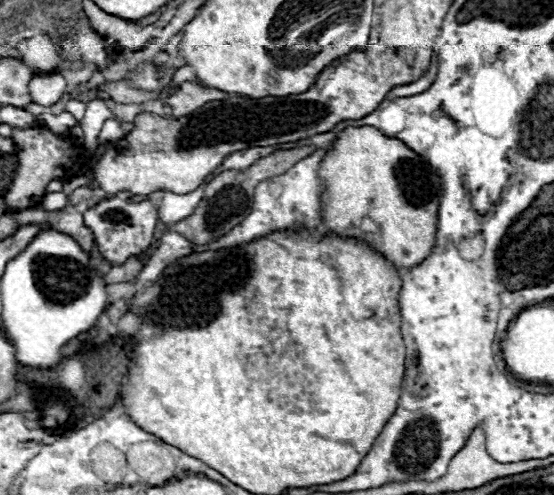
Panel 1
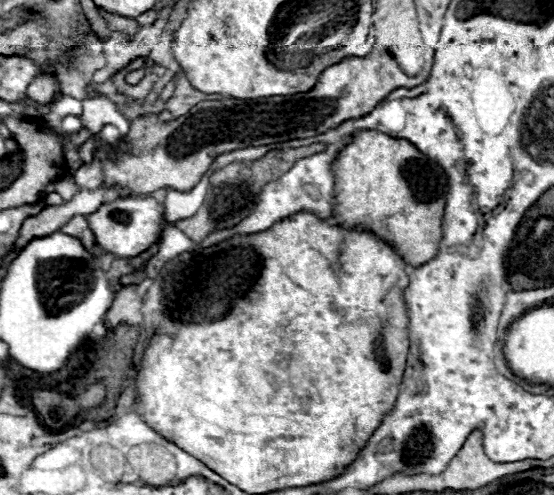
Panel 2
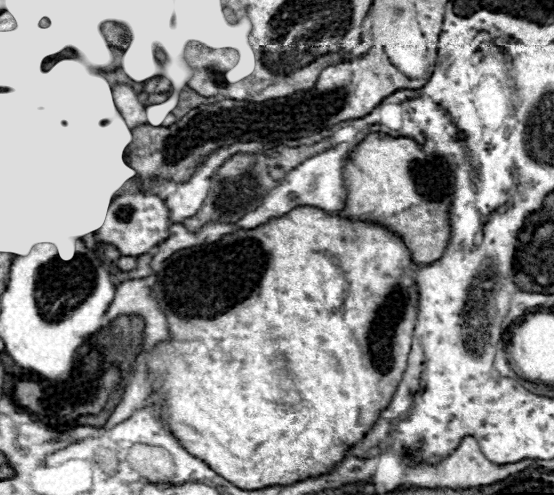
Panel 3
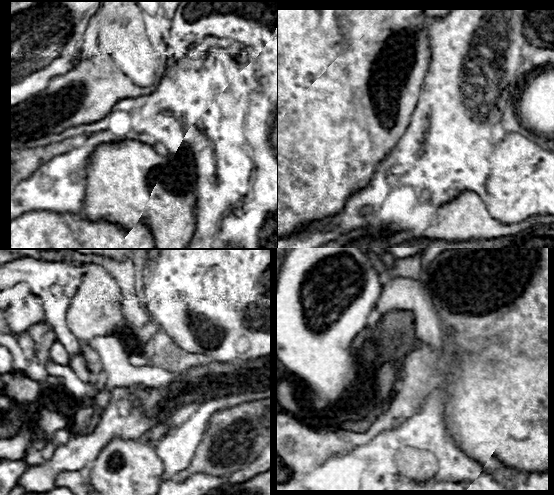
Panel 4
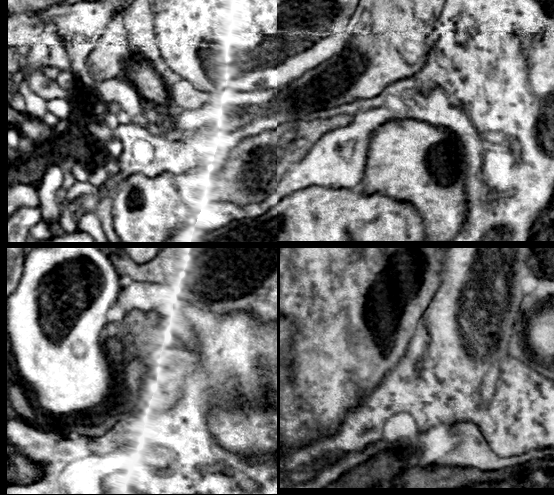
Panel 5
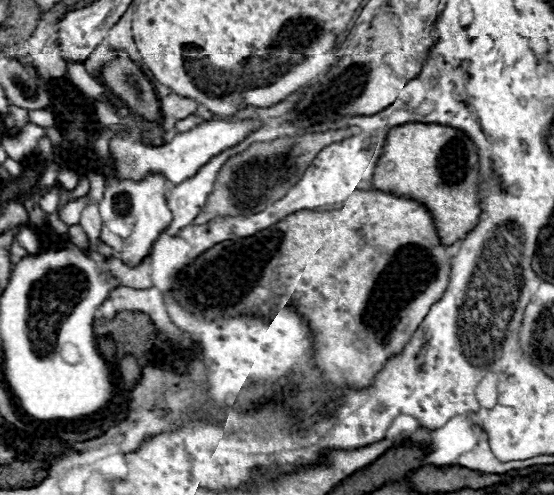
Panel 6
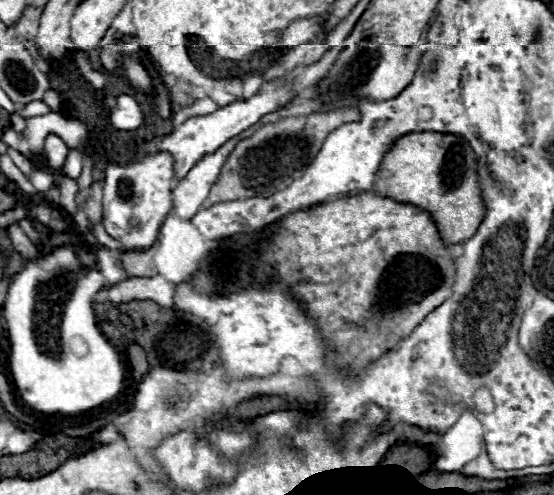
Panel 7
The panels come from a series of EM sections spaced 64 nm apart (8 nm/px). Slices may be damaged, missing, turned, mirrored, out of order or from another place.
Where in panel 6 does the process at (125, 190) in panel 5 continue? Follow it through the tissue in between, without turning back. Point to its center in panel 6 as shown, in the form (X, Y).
(133, 212)

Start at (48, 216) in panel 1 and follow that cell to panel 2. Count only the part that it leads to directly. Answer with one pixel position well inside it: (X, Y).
(77, 227)

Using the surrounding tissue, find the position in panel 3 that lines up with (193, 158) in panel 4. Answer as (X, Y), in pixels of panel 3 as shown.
(456, 163)

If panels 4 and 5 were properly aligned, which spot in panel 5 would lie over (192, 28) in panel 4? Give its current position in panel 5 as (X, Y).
(464, 7)

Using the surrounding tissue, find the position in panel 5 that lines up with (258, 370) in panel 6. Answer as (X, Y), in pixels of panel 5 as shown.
(261, 372)

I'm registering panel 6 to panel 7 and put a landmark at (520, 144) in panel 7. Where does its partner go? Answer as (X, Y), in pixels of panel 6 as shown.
(525, 135)

